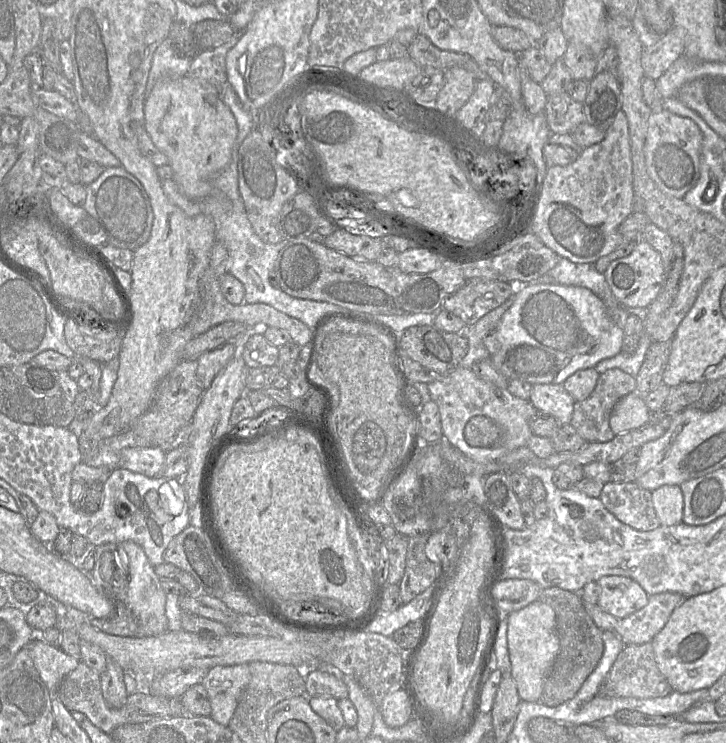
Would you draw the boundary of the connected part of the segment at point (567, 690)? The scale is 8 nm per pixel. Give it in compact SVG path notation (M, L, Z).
M549 587L542 590L538 600L555 611L556 631L560 642L559 653L545 678L540 702L548 706L558 706L575 697L598 665L604 651L603 630L589 616L578 593Z

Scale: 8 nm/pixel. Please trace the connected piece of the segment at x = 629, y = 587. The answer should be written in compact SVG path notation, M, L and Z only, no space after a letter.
M619 575L601 577L599 586L599 607L616 617L622 619L648 603L649 595L635 580Z

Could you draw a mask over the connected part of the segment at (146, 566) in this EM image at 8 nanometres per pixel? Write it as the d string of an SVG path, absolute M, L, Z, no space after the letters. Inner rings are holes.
M124 541L118 544L108 543L96 547L95 564L92 574L97 585L111 591L120 593L127 607L139 623L139 634L143 636L156 636L167 631L168 620L165 614L166 594L160 585L160 579L149 562L143 548L133 541ZM124 551L129 558L128 569L119 569L114 560L104 558L104 552L113 552L114 556Z

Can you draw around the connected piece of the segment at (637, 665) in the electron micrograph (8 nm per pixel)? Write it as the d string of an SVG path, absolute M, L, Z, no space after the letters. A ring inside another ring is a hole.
M651 642L624 646L600 685L600 695L607 697L656 698L664 697L672 691L671 685L657 666Z

